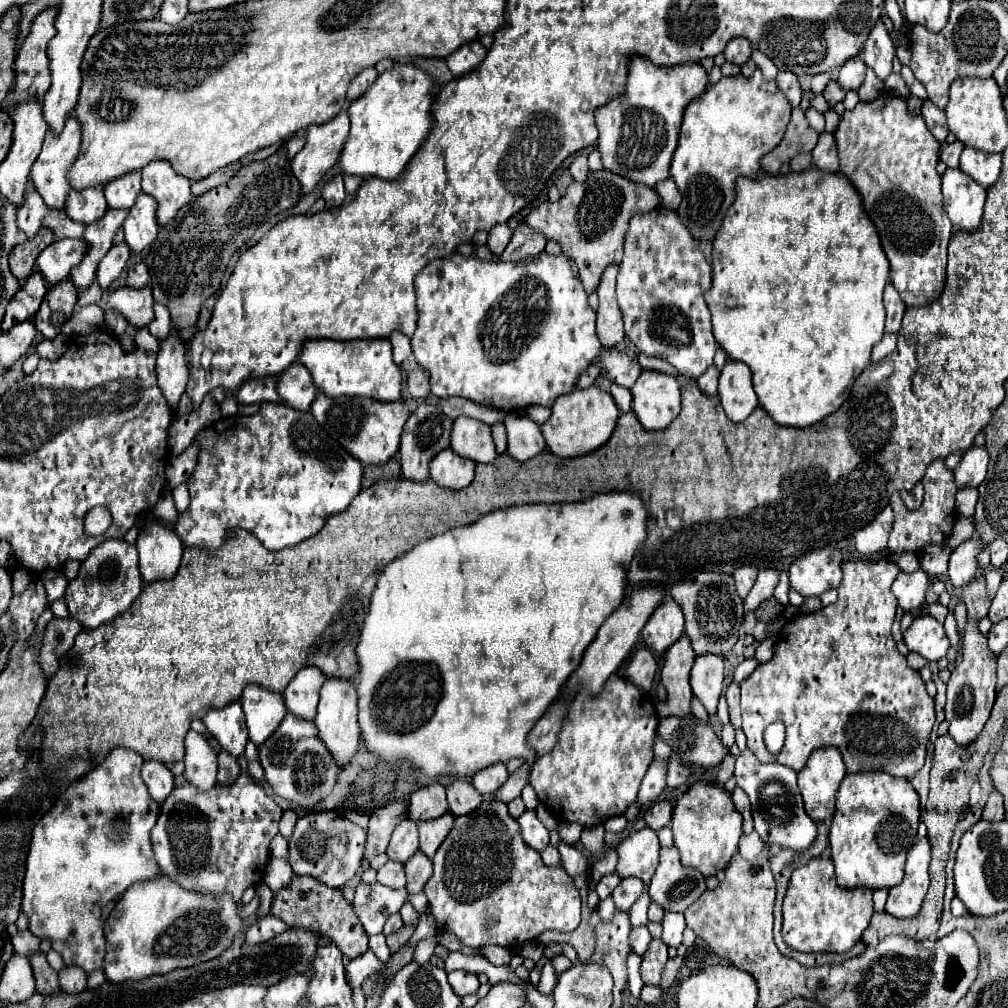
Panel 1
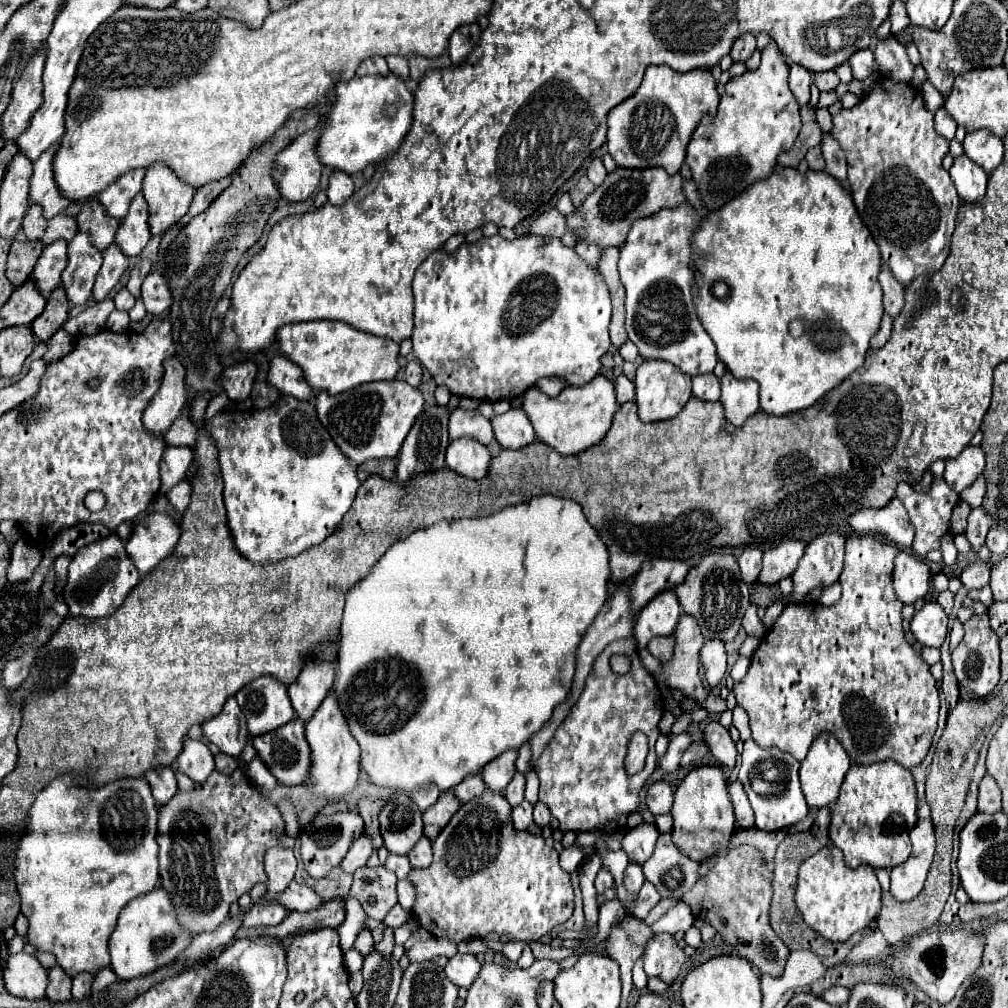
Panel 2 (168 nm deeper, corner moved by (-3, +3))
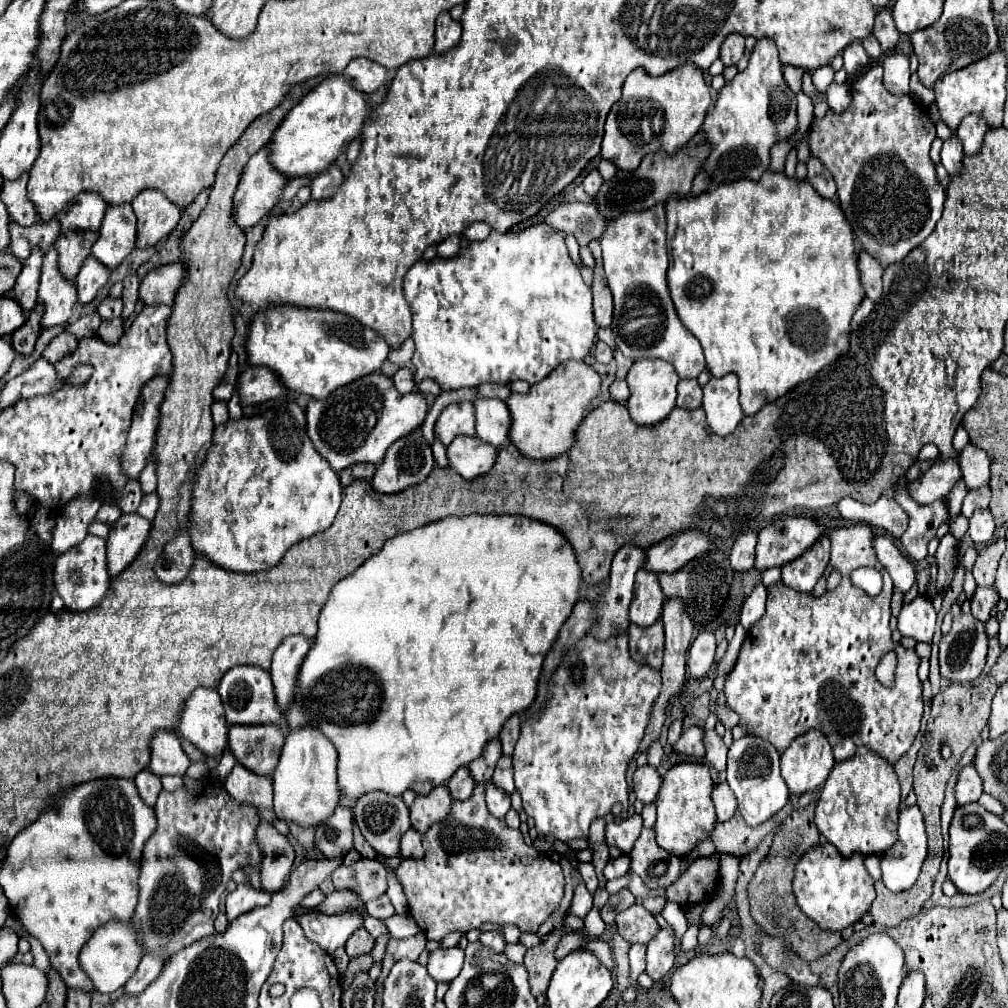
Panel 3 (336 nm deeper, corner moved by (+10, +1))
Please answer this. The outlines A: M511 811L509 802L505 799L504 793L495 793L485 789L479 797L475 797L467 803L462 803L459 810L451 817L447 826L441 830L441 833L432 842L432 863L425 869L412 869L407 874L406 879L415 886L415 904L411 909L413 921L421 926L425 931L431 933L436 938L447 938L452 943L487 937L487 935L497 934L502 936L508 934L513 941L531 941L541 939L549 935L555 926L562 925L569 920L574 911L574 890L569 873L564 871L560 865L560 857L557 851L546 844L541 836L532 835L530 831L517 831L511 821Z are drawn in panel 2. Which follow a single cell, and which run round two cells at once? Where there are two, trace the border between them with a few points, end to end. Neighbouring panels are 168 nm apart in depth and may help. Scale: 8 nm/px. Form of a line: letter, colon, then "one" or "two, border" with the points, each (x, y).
A: one

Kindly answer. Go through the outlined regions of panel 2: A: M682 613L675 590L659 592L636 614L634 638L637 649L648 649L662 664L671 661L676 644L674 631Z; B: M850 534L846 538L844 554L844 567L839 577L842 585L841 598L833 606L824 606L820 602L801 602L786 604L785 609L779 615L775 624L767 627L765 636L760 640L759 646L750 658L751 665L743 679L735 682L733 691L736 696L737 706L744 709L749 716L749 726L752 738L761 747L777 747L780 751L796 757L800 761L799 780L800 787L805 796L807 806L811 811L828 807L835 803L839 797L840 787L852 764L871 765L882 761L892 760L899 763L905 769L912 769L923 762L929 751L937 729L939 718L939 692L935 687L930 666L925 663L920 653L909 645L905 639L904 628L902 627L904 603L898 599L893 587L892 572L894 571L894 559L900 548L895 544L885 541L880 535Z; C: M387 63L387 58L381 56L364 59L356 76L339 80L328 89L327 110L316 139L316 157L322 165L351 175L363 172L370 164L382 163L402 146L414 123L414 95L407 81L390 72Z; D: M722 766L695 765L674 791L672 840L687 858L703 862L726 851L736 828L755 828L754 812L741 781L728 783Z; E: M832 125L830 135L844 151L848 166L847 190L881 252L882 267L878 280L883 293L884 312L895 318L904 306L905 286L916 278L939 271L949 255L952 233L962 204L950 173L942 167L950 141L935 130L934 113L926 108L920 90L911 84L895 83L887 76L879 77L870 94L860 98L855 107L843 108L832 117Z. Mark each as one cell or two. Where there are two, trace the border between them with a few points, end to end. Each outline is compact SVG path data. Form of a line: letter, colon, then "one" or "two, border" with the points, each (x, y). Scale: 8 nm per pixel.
A: two, border (673, 635), (654, 636), (648, 641), (646, 648)
B: two, border (802, 761), (811, 741), (821, 731), (826, 731), (830, 732), (840, 742), (852, 763)
C: two, border (390, 74), (373, 75), (356, 76)
D: two, border (728, 783), (727, 794), (732, 804), (735, 824), (737, 826)
E: two, border (882, 264), (885, 264), (904, 286)

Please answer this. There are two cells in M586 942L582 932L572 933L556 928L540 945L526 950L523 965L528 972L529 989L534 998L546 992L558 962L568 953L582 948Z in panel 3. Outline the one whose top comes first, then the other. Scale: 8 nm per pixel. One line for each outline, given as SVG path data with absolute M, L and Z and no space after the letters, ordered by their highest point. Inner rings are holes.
M556 928L540 945L526 950L523 965L528 972L529 989L534 998L544 994L550 984L559 962L554 957L554 949L565 932L562 928Z
M565 932L565 935L560 938L560 942L556 944L554 949L554 957L561 961L575 949L582 948L586 944L587 938L582 935L582 932Z

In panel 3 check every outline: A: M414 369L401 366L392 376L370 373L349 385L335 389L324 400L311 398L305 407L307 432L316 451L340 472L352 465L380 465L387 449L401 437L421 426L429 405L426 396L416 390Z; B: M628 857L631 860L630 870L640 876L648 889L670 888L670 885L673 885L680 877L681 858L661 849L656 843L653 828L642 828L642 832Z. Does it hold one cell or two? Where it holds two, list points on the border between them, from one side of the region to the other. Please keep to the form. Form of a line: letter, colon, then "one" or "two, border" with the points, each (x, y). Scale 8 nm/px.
A: two, border (391, 377), (394, 387), (401, 394), (415, 390)
B: one

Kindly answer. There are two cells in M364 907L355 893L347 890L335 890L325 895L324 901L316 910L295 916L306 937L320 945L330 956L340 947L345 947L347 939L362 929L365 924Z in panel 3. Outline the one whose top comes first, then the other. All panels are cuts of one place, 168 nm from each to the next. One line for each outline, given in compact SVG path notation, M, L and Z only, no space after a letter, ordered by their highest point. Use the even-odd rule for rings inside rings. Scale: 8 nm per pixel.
M335 890L325 895L324 901L315 910L325 915L337 915L347 910L364 912L362 902L355 893L347 890Z
M313 910L295 918L306 937L331 956L340 947L345 947L352 934L363 928L365 916L364 912L355 910L347 910L337 915L325 915Z

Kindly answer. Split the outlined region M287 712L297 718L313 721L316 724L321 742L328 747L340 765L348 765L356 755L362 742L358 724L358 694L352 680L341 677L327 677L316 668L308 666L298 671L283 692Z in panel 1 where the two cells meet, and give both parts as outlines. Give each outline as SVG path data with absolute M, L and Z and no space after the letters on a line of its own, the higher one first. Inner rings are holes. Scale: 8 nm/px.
M308 666L298 671L283 692L287 712L297 718L314 721L319 704L319 692L327 676L316 668Z
M327 677L319 692L317 715L313 722L316 724L321 742L324 742L329 753L340 765L346 766L351 762L362 742L358 715L358 694L355 683L341 677Z

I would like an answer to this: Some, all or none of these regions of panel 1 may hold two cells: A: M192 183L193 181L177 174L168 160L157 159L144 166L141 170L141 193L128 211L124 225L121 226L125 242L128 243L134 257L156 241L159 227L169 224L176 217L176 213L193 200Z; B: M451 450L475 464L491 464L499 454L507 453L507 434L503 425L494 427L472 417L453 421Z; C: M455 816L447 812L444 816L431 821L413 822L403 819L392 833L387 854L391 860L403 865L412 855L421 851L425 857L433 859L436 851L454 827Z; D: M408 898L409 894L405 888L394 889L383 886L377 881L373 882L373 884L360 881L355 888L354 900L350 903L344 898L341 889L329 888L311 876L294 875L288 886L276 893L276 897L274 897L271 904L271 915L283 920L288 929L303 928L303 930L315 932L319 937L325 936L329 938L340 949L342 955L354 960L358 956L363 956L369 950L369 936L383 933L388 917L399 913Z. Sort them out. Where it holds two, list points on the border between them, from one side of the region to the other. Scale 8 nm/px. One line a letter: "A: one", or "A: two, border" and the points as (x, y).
A: two, border (141, 192), (148, 193), (155, 200), (157, 204), (155, 218), (159, 226)
B: two, border (491, 427), (491, 438), (498, 455)
C: two, border (417, 823), (418, 837), (419, 850)
D: two, border (352, 903), (351, 906), (364, 932), (368, 936)

